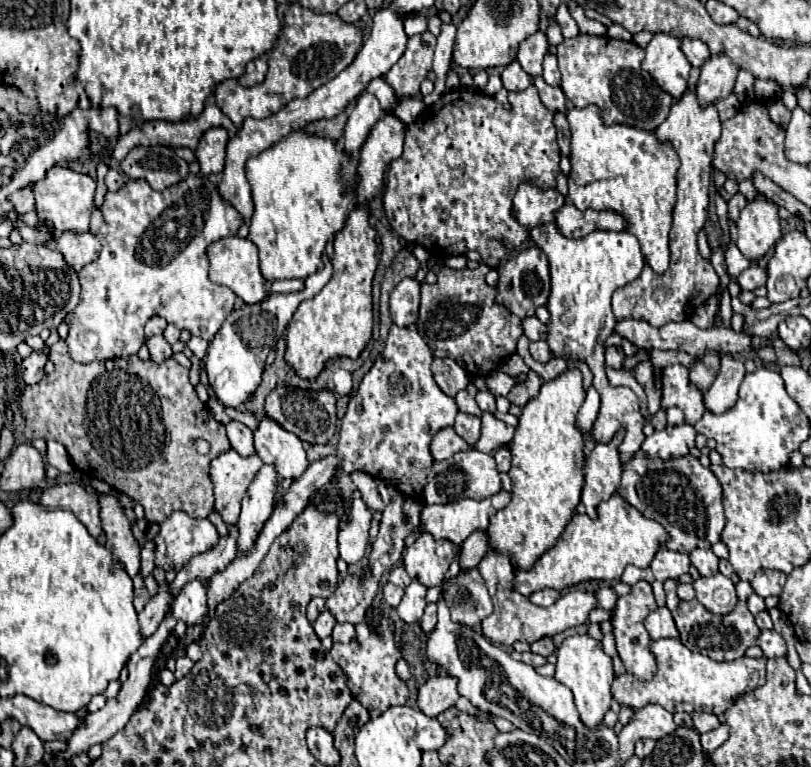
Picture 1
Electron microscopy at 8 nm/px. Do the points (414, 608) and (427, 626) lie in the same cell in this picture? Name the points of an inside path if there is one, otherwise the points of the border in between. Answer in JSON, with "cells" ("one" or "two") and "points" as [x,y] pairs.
{"cells":"two","points":[[417,625],[421,622],[426,606],[429,603]]}

